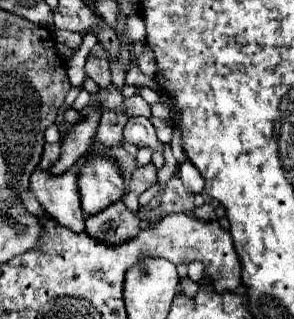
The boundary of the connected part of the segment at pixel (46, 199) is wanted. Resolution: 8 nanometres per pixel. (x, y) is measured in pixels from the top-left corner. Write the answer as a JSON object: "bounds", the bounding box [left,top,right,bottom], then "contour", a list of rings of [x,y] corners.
{"bounds":[30,154,88,232],"contour":[[[88,154],[62,174],[38,168],[30,176],[30,192],[50,212],[50,216],[72,232],[84,232],[84,212],[80,210],[78,174],[88,162]]]}

